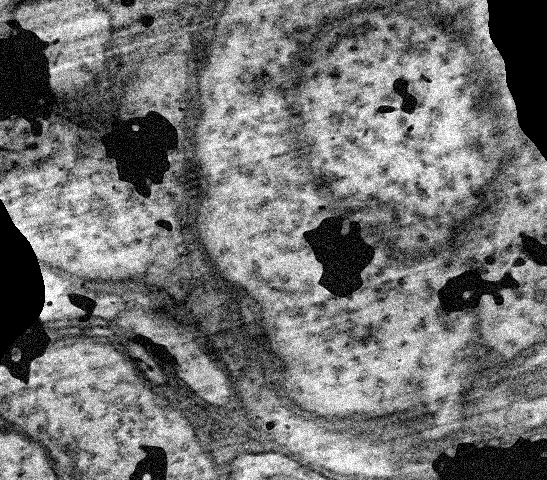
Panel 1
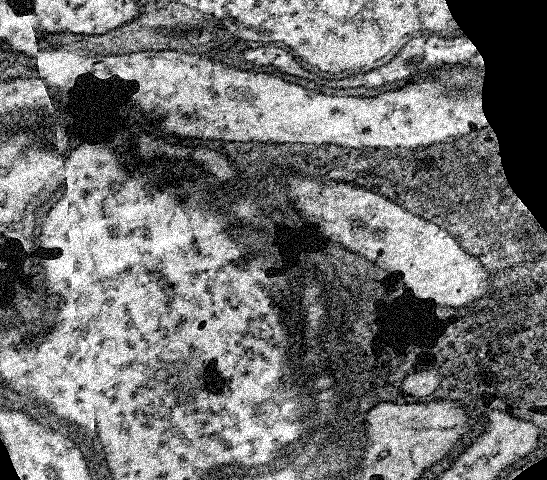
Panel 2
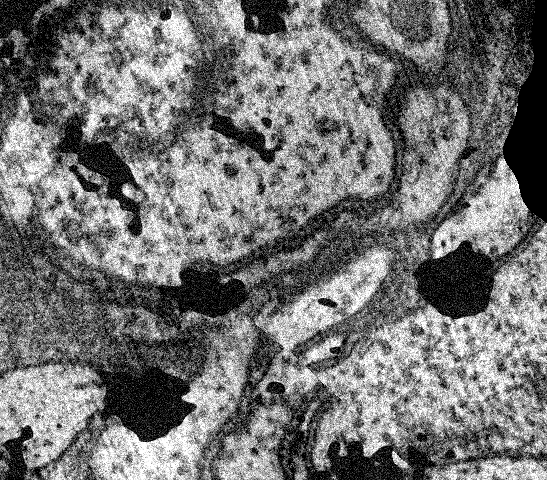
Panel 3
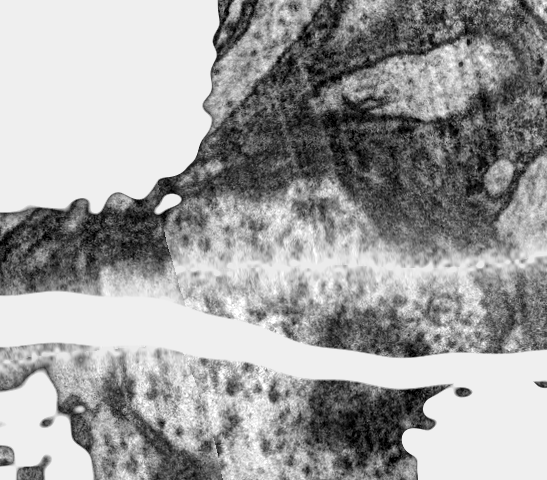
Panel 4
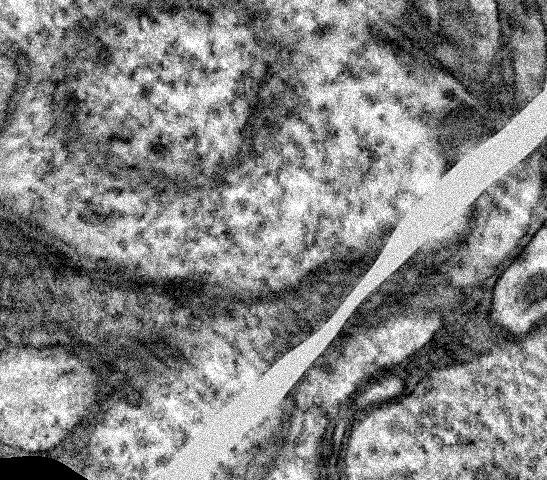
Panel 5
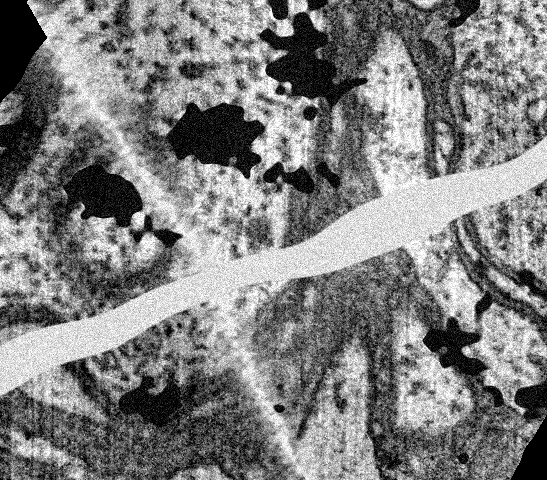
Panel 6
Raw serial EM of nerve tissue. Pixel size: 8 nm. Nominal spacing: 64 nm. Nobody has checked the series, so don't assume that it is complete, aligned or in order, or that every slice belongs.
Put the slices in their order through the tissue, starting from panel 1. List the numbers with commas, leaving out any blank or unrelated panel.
1, 5, 3, 6, 4, 2

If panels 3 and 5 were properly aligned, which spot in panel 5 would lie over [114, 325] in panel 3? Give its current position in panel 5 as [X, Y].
[124, 305]

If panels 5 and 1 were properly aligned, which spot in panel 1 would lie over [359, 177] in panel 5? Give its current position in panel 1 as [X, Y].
[342, 329]

